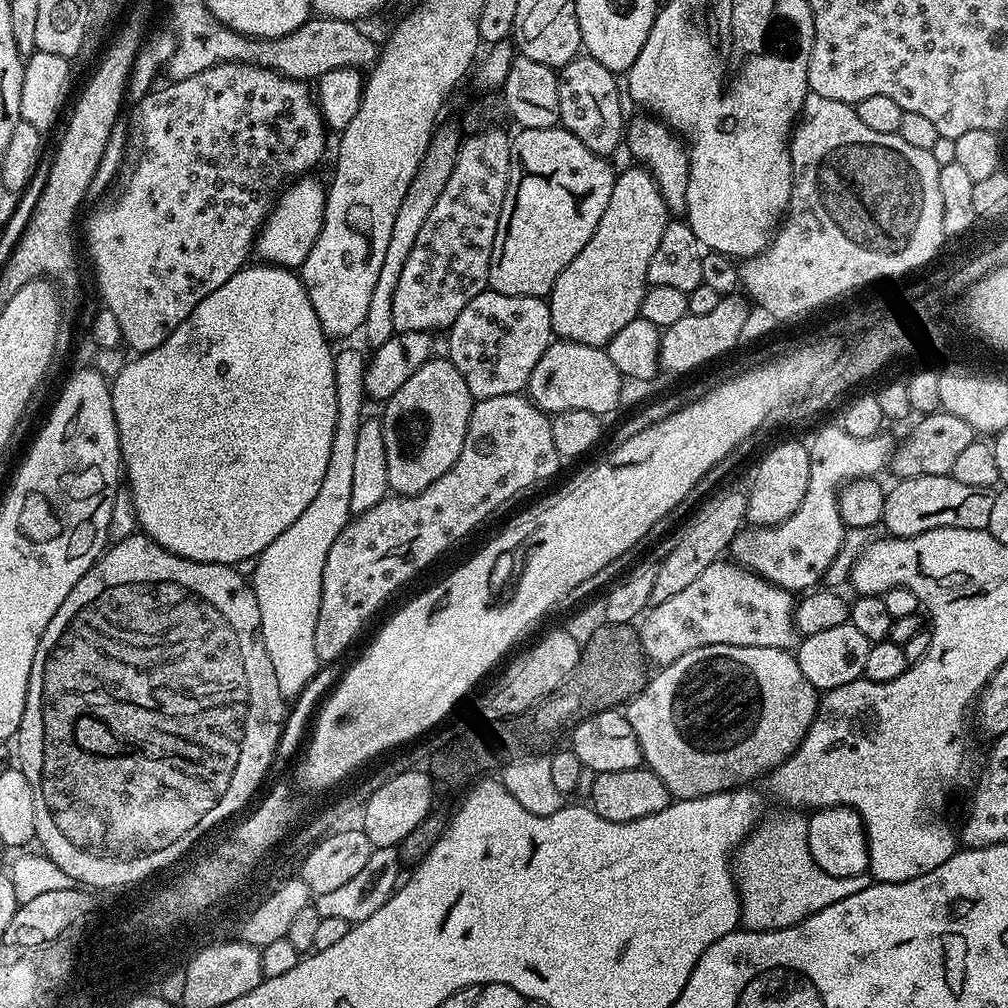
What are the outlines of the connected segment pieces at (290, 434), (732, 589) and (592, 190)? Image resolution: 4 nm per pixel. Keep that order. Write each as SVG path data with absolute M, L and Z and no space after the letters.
M263 262L257 265L257 268L241 268L226 282L222 282L214 294L206 294L206 298L194 306L192 313L173 330L166 342L162 342L162 346L154 346L154 350L133 355L110 384L114 422L118 426L120 439L120 459L126 473L127 491L134 498L139 531L167 552L194 562L235 566L242 558L259 556L310 506L329 465L338 411L334 348L328 345L331 344L330 338L318 322L314 306L310 306L308 292L299 275L295 271Z
M728 558L715 560L690 586L686 586L678 594L666 598L666 602L658 602L644 609L638 620L641 648L649 665L657 669L670 666L682 658L690 650L698 650L702 646L758 646L759 648L782 648L792 650L797 647L798 633L792 623L794 611L793 593L779 588L763 580L757 572L741 566Z
M562 126L554 128L520 128L517 133L512 136L510 178L508 179L506 198L502 202L502 214L498 218L498 234L494 238L494 250L490 254L488 288L491 291L510 294L511 296L538 296L544 298L551 293L558 274L562 274L562 270L566 270L566 266L570 266L570 262L574 262L574 258L578 258L582 246L586 246L586 242L590 242L594 230L598 230L598 221L602 218L603 212L606 211L606 202L610 202L610 190L614 190L616 176L611 163L605 157L586 150L586 146L582 146L582 142L578 142L578 138L574 138L574 134L570 134Z

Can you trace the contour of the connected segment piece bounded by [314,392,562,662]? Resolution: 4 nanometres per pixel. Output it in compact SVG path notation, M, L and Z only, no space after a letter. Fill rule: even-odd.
M498 394L498 398L486 398L472 405L470 422L466 426L466 442L462 442L462 454L458 462L438 478L426 490L413 496L390 494L378 506L359 513L348 524L326 556L322 570L321 605L318 606L317 625L314 628L314 650L321 662L336 660L352 644L360 627L383 606L407 580L412 580L427 564L432 564L451 544L468 536L491 512L496 512L507 500L524 492L535 480L548 480L562 464L562 458L554 446L552 421L549 413L541 410L527 395Z

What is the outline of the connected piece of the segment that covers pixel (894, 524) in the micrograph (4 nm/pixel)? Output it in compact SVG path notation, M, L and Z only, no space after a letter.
M951 474L947 476L905 476L884 493L883 531L890 536L910 538L939 528L987 529L990 509L994 507L991 488L966 486Z

